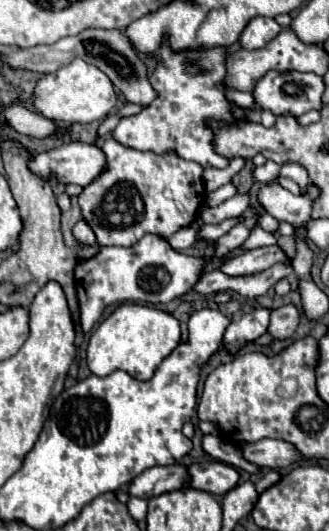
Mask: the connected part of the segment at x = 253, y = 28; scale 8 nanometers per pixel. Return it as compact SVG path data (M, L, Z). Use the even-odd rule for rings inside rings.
M255 17L243 29L239 43L243 49L259 49L267 41L271 41L271 19L269 17Z

